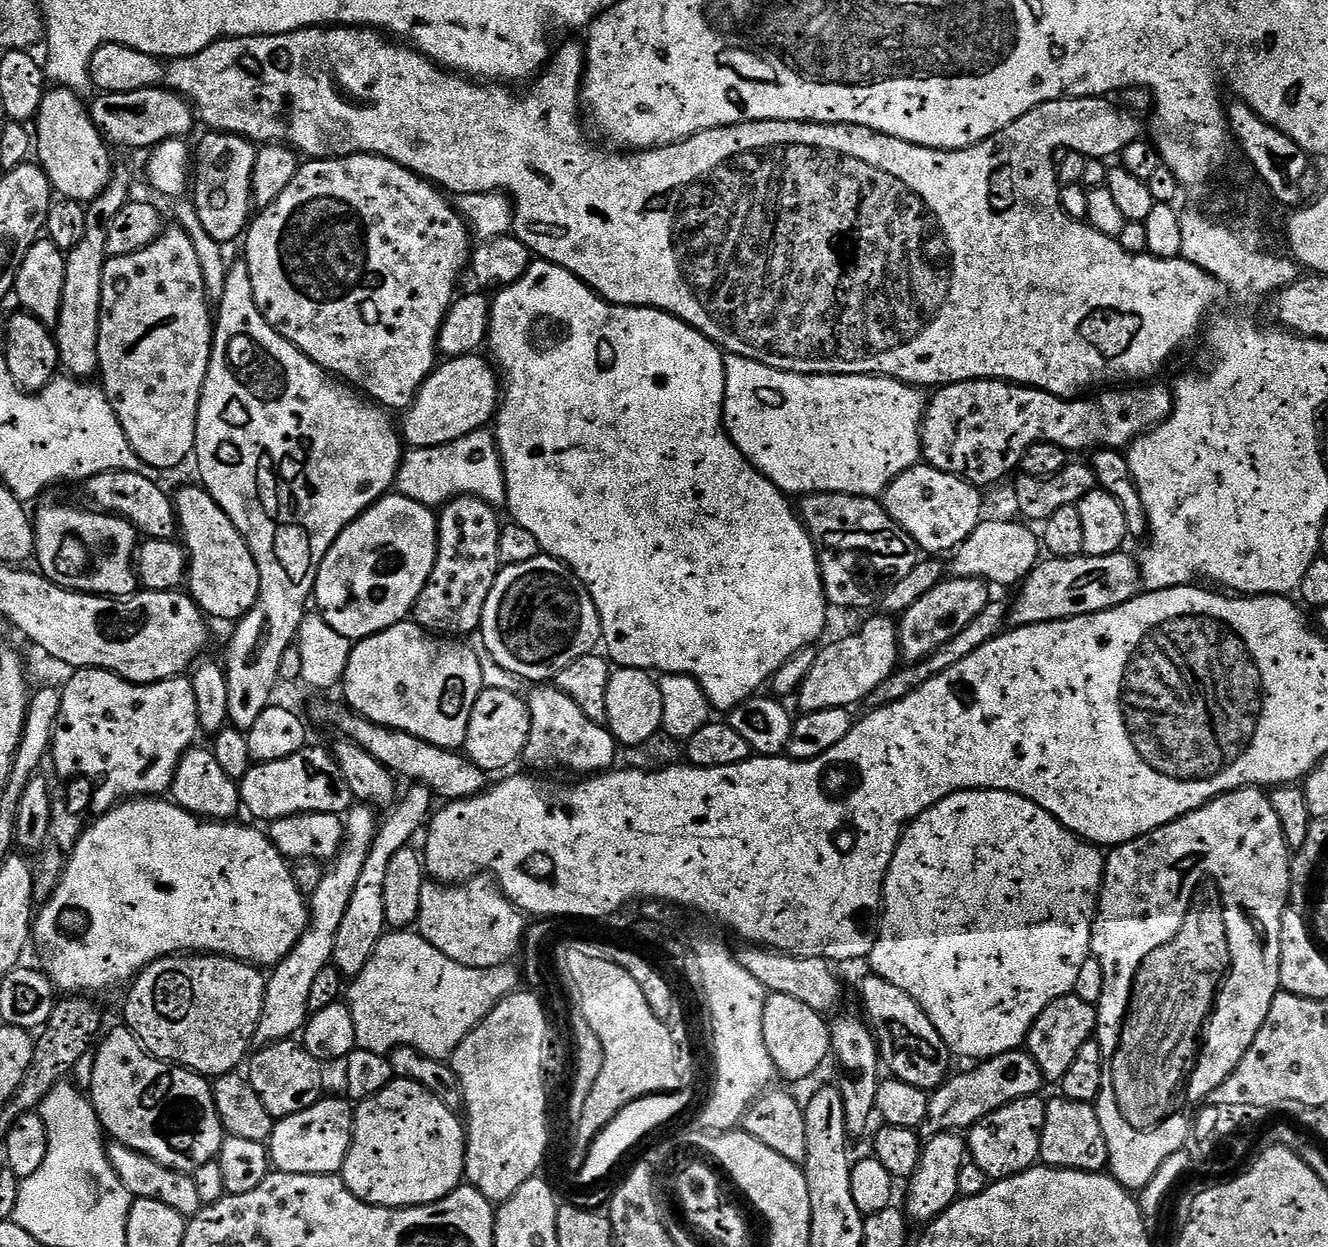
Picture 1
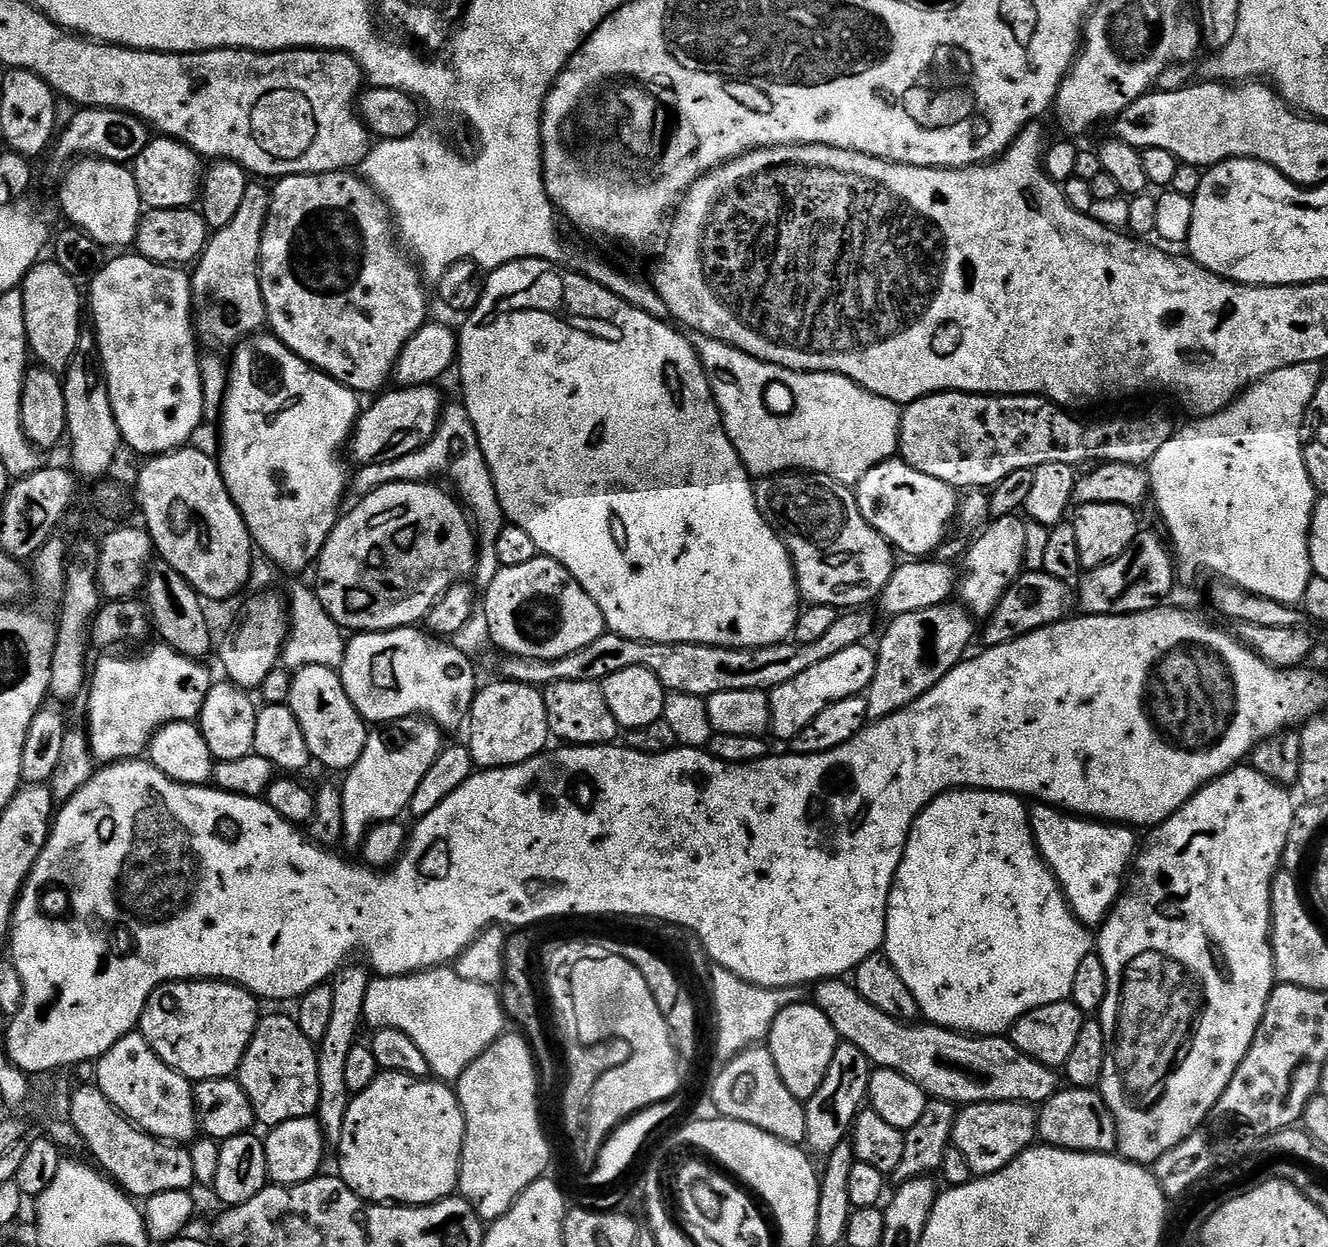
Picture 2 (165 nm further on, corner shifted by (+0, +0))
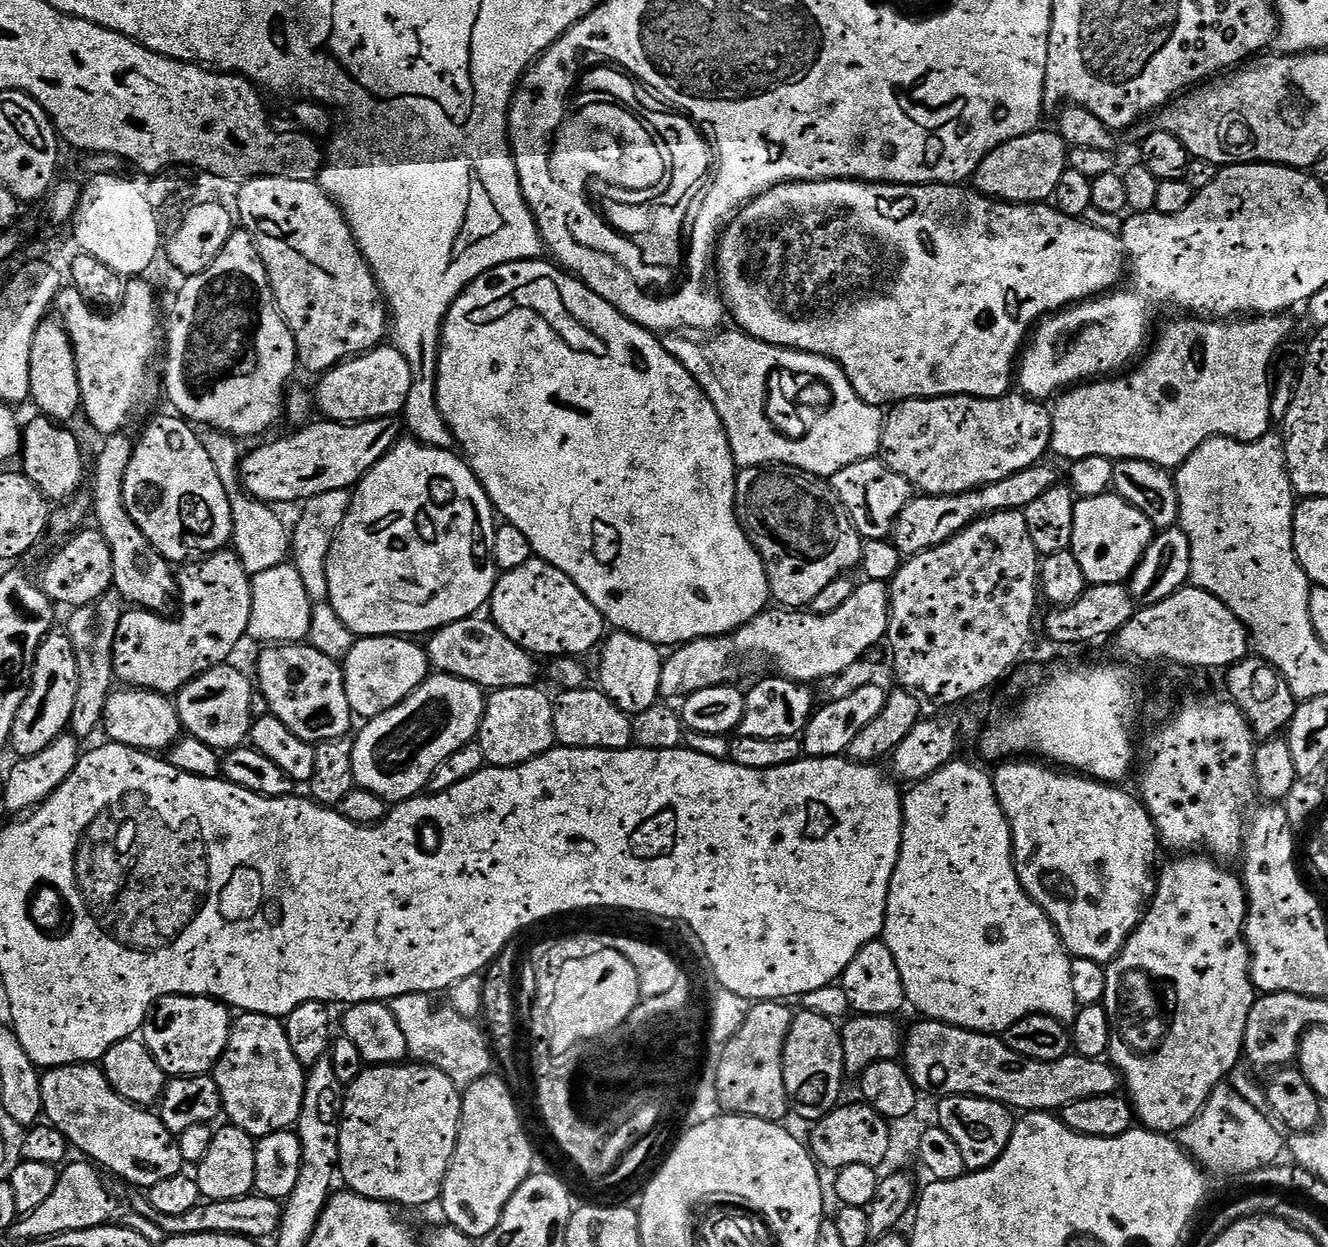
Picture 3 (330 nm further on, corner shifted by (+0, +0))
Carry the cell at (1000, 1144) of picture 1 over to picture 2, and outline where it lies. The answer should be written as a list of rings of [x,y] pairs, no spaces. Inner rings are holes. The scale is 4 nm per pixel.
[[[1014,1100],[993,1104],[969,1104],[957,1111],[952,1142],[958,1150],[962,1150],[962,1154],[966,1154],[966,1162],[970,1162],[973,1174],[977,1177],[993,1176],[1010,1166],[1014,1158],[1018,1158],[1037,1143],[1037,1119],[1038,1112],[1033,1105]]]

